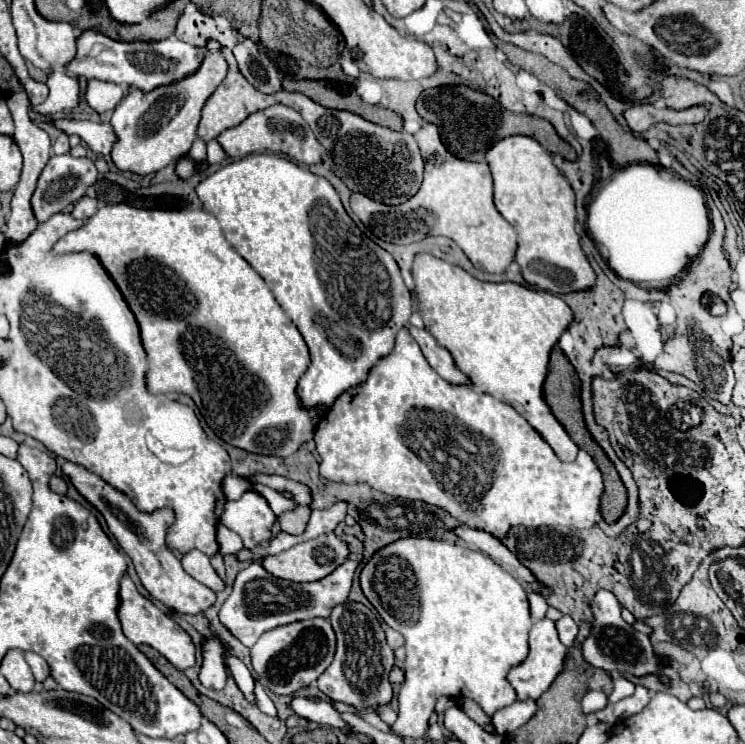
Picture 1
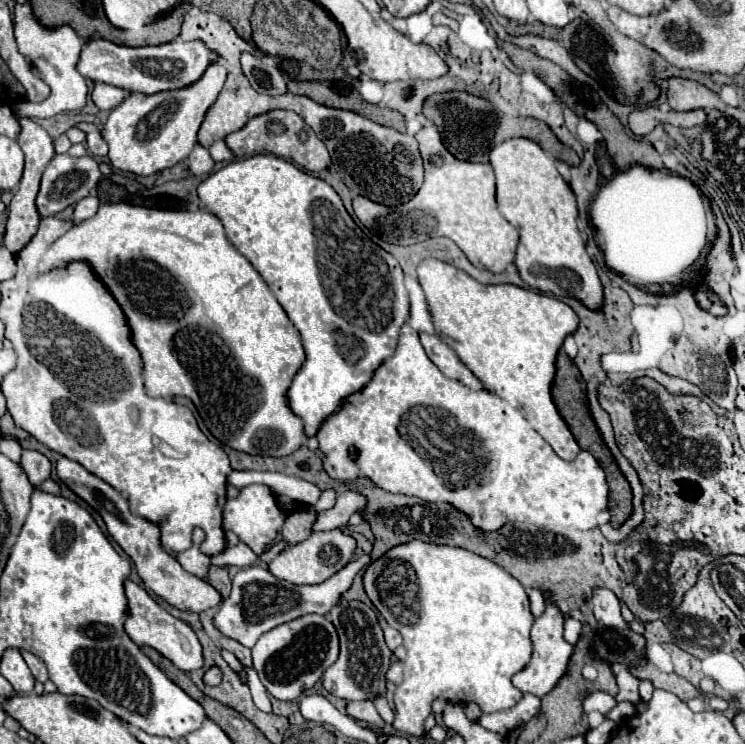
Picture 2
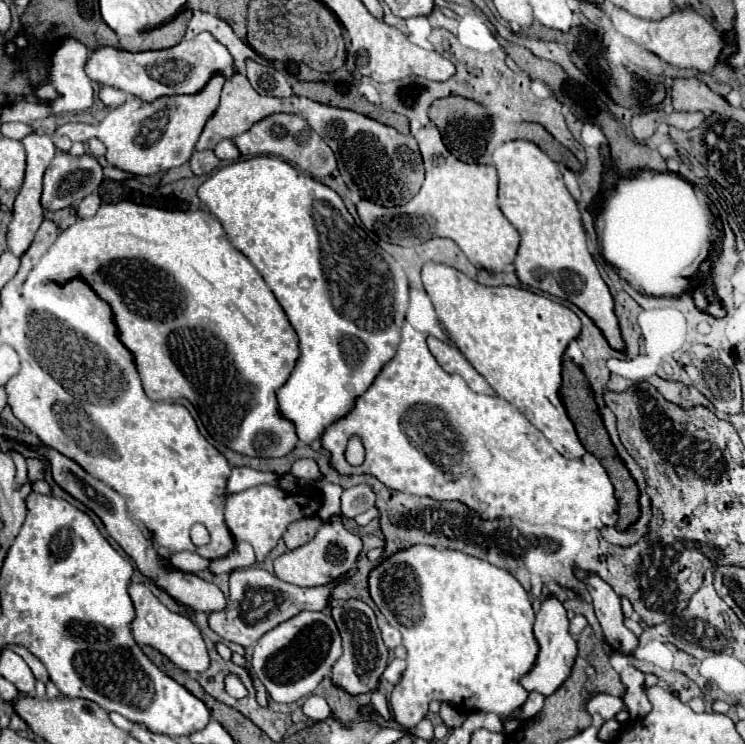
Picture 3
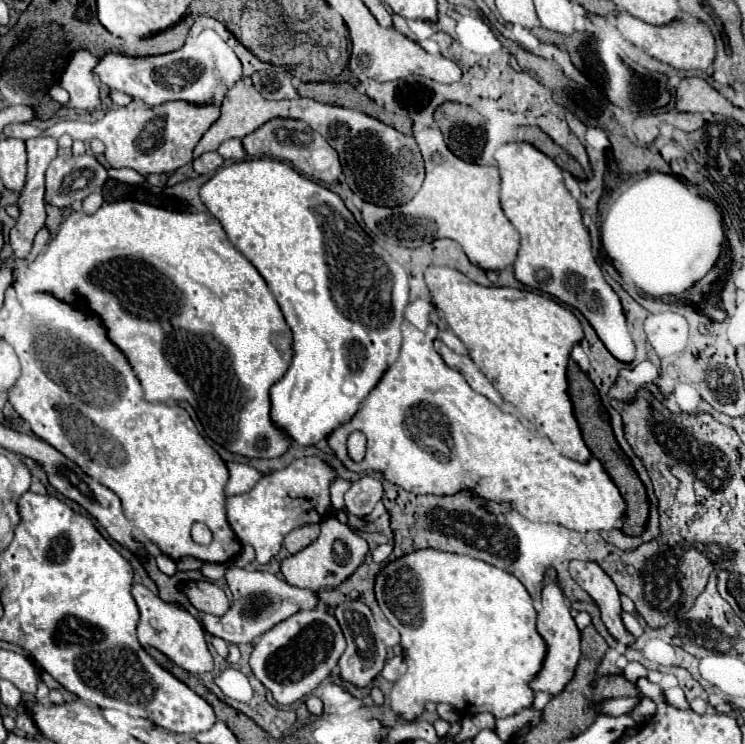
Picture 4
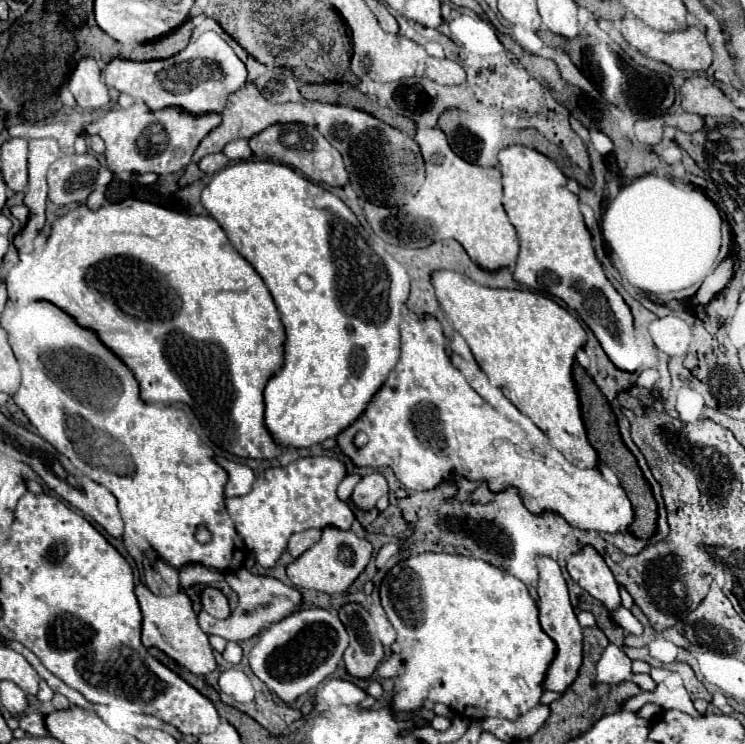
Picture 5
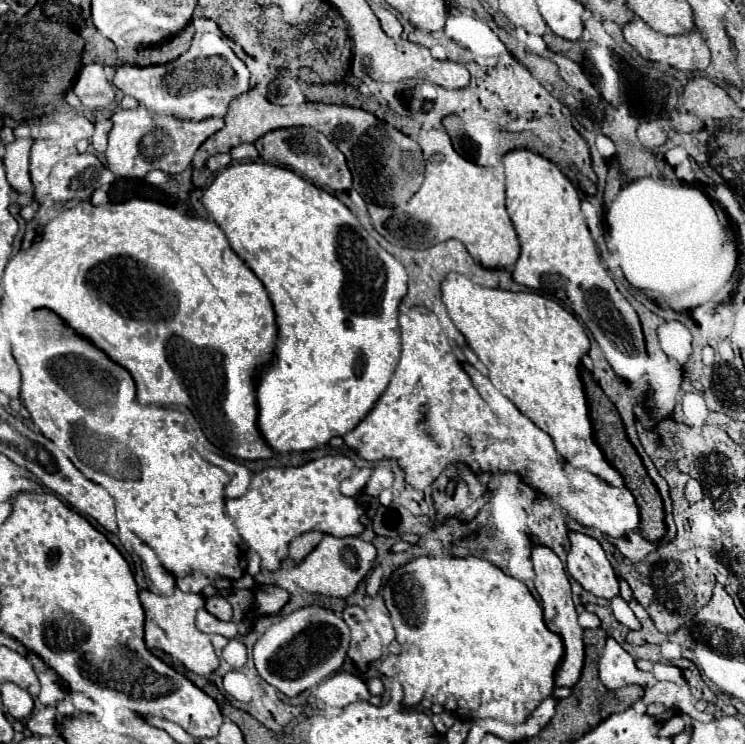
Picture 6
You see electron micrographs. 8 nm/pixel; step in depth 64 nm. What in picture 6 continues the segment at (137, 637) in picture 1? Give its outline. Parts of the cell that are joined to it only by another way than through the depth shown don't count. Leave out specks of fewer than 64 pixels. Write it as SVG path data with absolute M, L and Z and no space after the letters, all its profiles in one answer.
M175 587L172 594L154 594L150 590L140 590L140 602L146 612L146 628L144 638L148 648L160 648L178 662L182 662L188 670L200 676L210 676L218 668L218 656L204 632L196 628L196 612L204 608L207 598L200 594L186 594Z

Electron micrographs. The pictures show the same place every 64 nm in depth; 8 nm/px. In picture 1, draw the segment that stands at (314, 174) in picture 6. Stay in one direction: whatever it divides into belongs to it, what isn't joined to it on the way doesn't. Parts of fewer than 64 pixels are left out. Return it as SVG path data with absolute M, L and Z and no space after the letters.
M274 104L274 106L266 108L266 110L250 114L240 126L222 132L216 140L220 142L224 152L230 158L236 158L236 160L240 160L240 158L244 158L248 154L254 154L254 152L270 152L270 154L290 156L290 158L294 158L298 162L304 162L306 166L316 164L316 162L322 160L318 150L314 150L314 154L310 150L310 146L320 146L314 132L308 128L304 118L296 110L292 110L288 106L282 106L282 104Z

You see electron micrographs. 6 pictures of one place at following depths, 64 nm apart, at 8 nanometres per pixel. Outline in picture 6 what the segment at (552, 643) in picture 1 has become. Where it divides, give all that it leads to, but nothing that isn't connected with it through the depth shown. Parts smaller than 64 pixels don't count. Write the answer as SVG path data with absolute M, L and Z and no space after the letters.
M538 546L534 550L532 562L534 562L534 570L536 570L534 586L536 586L536 592L540 594L544 622L546 622L546 626L552 632L556 632L562 638L562 644L564 644L564 656L562 656L562 660L560 660L560 664L556 668L556 686L568 686L568 688L572 688L578 682L580 670L584 666L585 645L582 635L583 629L578 624L578 612L576 612L576 606L574 606L572 596L570 596L570 580L566 576L566 570L564 570L560 558L550 548Z

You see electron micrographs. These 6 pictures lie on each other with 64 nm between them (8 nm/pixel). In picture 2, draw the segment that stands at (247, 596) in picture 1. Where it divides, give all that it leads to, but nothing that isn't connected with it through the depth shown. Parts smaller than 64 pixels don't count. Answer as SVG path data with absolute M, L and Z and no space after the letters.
M364 554L358 560L352 560L352 564L348 564L348 568L342 568L340 572L336 572L336 576L328 578L324 584L314 584L314 586L296 586L290 584L286 580L276 578L270 570L260 568L260 566L250 566L246 570L240 570L232 580L236 580L236 584L232 584L232 592L230 596L222 602L222 606L218 608L216 616L214 616L214 626L228 638L240 642L246 648L252 648L258 638L284 624L290 622L298 616L316 612L316 614L328 614L330 608L340 600L340 596L350 588L354 576L360 572L360 568L364 568L371 562L369 554Z

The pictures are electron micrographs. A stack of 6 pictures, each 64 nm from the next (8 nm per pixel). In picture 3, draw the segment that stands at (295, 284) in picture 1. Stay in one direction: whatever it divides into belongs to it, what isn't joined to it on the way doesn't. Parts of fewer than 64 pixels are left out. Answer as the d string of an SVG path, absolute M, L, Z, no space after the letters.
M256 156L220 168L198 188L198 196L222 222L232 246L262 274L296 332L300 358L290 378L278 388L276 398L280 416L294 424L304 444L310 444L318 440L330 424L352 410L354 400L372 386L378 372L394 358L408 310L408 280L404 268L368 238L334 190L296 170L282 158Z

